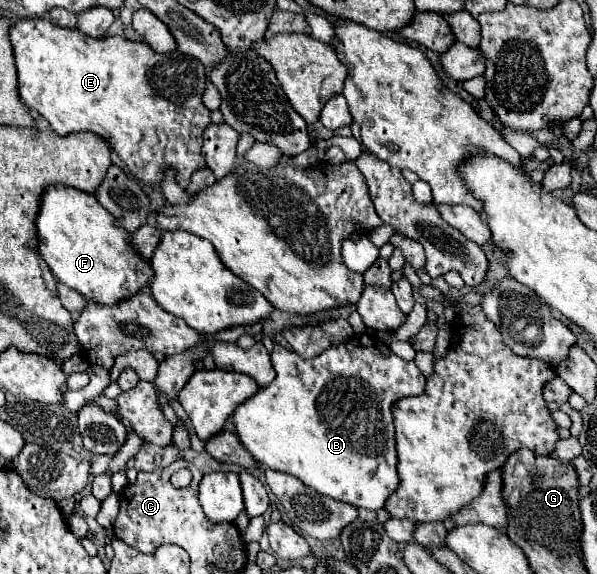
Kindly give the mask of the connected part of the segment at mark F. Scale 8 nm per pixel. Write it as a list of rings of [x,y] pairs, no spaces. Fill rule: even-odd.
[[[61,184],[49,186],[41,198],[37,230],[39,230],[39,252],[41,252],[43,260],[49,264],[55,278],[59,282],[67,284],[69,288],[77,290],[91,302],[97,302],[103,306],[119,304],[121,300],[127,300],[127,298],[135,296],[137,292],[141,292],[153,280],[155,272],[151,270],[151,264],[147,260],[143,260],[143,256],[137,250],[133,250],[131,234],[125,228],[115,226],[115,218],[91,194],[77,192],[69,186],[61,186]]]

